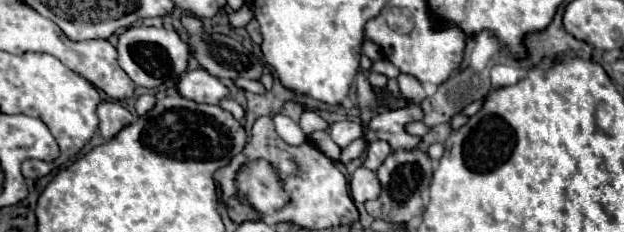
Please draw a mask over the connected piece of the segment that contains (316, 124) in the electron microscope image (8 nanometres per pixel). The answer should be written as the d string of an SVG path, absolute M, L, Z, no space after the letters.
M303 111L303 115L301 115L301 129L309 135L311 131L327 131L327 123L325 121L321 121L321 119L317 119L317 113L313 113L313 111Z

